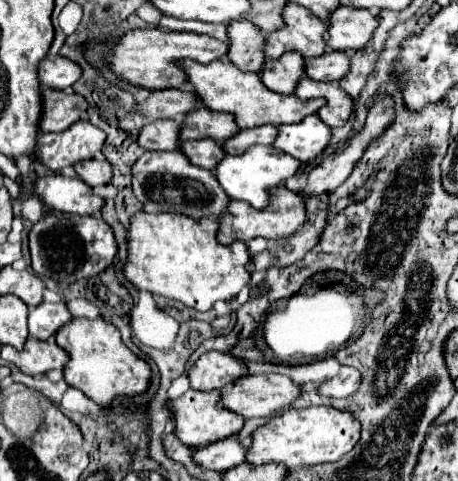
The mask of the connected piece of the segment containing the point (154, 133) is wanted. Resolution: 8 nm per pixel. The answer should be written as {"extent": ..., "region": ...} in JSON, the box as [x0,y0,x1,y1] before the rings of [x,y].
{"extent":[138,119,180,151],"region":[[[172,119],[152,121],[138,135],[138,145],[146,151],[176,151],[180,143],[180,123]]]}

